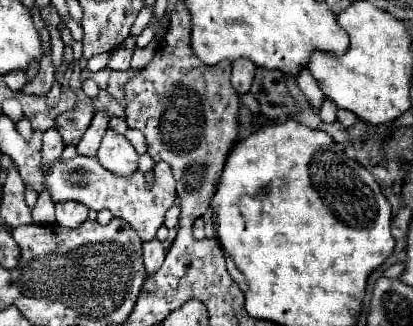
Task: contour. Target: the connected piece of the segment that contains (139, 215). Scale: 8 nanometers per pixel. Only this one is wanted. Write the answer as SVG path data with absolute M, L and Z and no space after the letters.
M73 157L71 161L55 161L43 179L47 183L53 201L79 201L87 209L93 211L103 211L109 209L113 217L119 217L127 221L141 237L141 241L151 241L157 233L157 229L163 225L163 217L167 209L175 203L177 193L175 193L175 177L171 173L171 167L163 161L155 163L153 167L155 179L153 183L147 183L141 171L135 171L127 177L117 177L115 173L103 169L99 165L97 157Z

